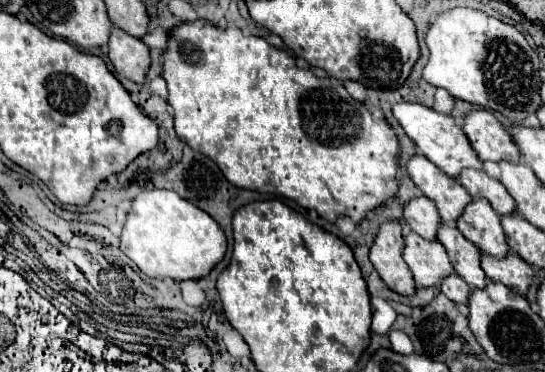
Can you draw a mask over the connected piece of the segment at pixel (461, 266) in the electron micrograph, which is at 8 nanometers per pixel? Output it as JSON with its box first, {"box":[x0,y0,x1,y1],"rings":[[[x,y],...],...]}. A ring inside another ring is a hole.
{"box":[437,224,487,288],"rings":[[[441,224],[437,240],[445,246],[449,260],[455,268],[455,272],[471,286],[471,288],[483,288],[487,284],[487,276],[479,266],[481,250],[473,246],[473,242],[465,240],[461,232],[453,226]]]}

